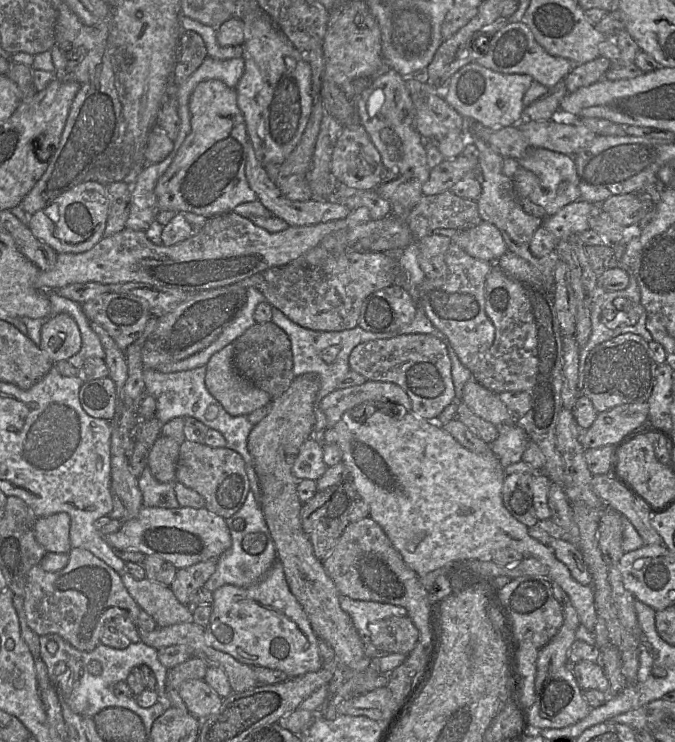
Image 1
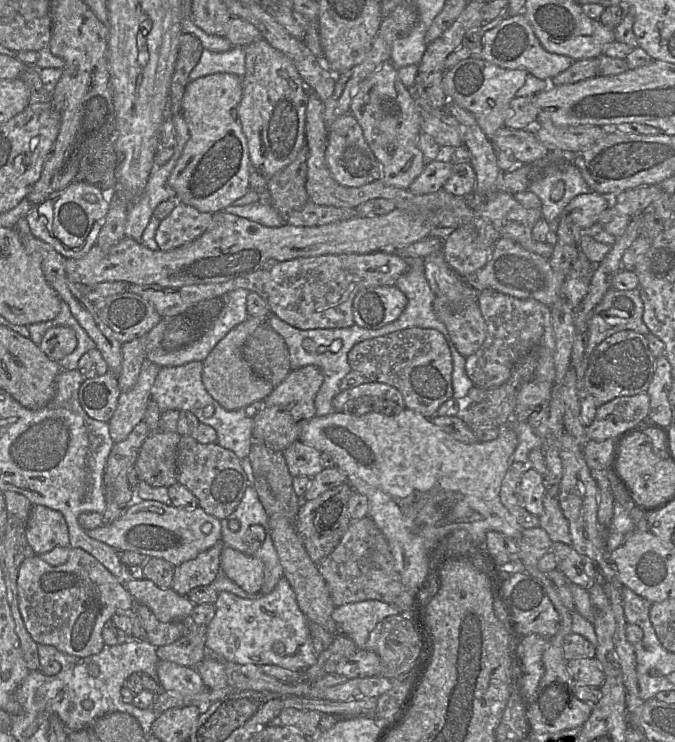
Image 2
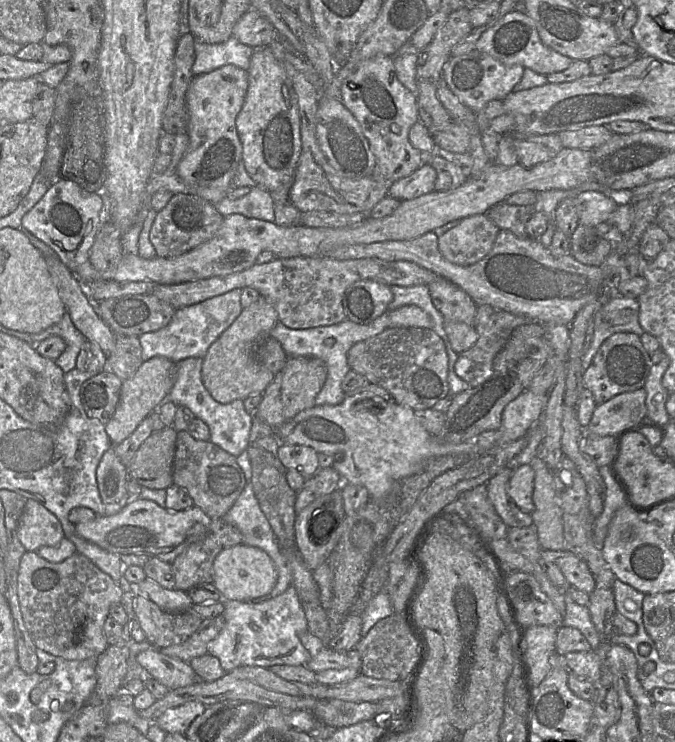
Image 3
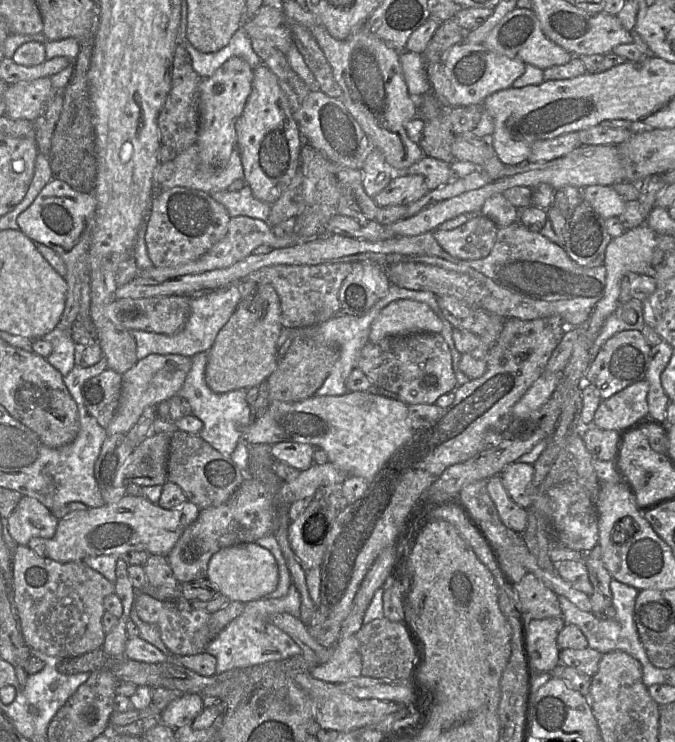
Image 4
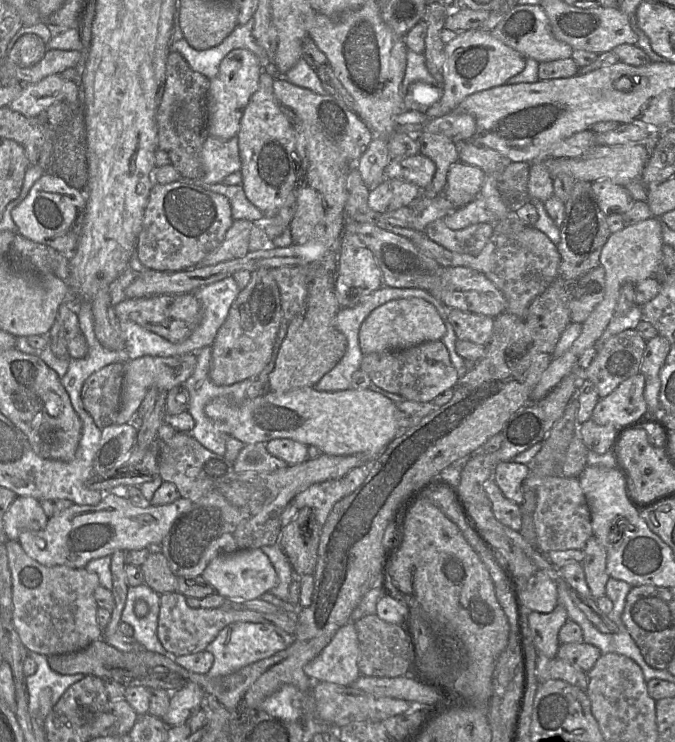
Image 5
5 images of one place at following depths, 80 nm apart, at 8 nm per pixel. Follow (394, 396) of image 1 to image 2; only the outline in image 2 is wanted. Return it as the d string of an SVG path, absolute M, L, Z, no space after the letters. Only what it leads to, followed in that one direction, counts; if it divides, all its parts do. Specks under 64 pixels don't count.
M367 382L349 390L341 390L332 404L335 411L361 415L364 411L370 411L370 407L375 407L375 402L381 402L379 399L392 401L395 407L402 410L406 408L403 396L397 388L379 382Z

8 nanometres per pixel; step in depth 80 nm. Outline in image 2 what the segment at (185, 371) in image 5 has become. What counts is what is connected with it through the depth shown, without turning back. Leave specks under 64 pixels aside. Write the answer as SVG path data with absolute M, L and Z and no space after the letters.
M145 362L136 384L129 391L121 392L116 410L108 422L109 434L114 444L125 440L143 421L151 400L151 389L160 369L153 362Z

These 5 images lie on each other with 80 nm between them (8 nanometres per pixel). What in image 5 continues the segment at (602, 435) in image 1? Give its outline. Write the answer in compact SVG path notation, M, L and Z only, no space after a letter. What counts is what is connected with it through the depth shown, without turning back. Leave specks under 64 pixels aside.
M640 372L622 382L608 396L600 398L591 419L598 425L621 427L648 414L644 398L645 377Z

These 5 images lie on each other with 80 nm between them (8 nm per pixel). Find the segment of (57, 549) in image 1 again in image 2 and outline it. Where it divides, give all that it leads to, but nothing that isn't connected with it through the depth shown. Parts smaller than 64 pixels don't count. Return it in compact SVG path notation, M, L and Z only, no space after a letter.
M32 505L26 524L28 544L38 556L56 547L68 547L68 527L59 511L42 505Z

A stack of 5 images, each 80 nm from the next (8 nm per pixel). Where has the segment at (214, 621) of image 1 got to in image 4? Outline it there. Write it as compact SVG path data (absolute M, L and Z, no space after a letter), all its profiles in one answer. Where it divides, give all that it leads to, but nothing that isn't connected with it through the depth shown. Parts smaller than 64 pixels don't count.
M291 584L286 595L278 599L259 599L245 604L240 616L232 620L206 647L216 660L216 674L245 669L270 661L283 660L302 653L301 648L285 632L270 623L270 616L288 613L300 616L300 598Z

